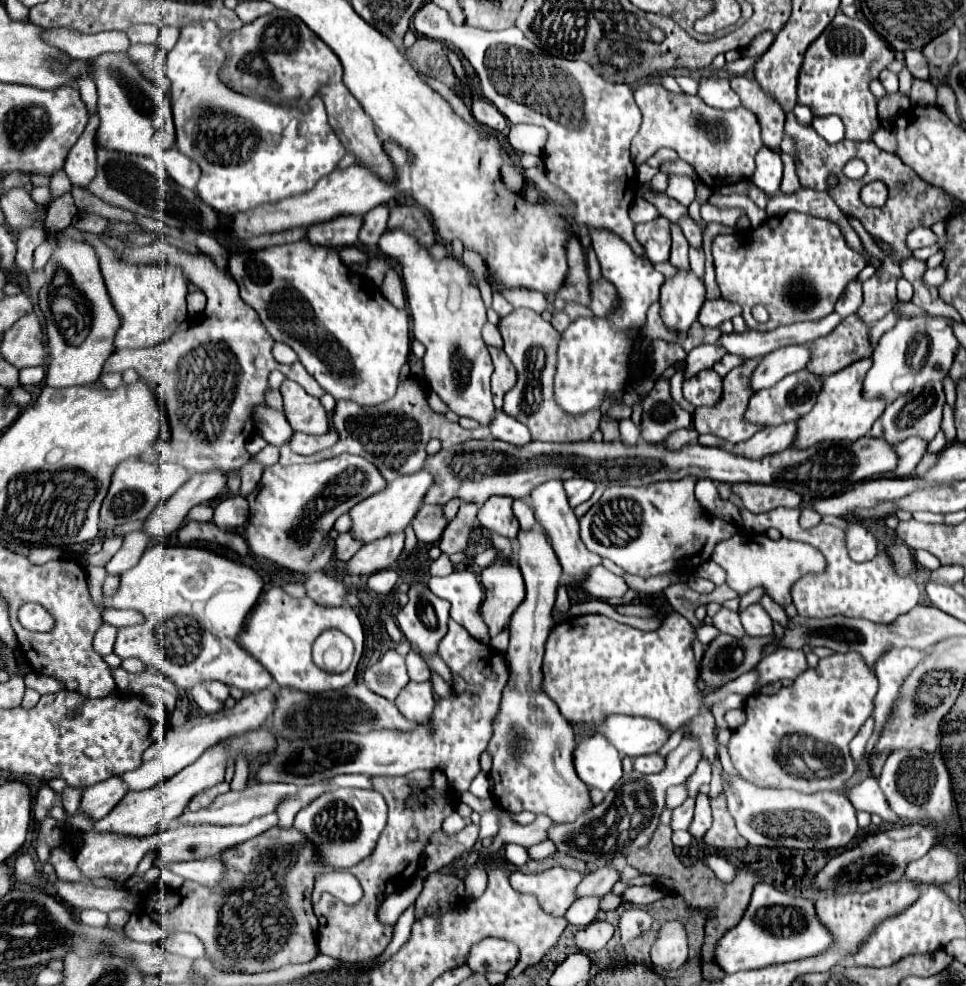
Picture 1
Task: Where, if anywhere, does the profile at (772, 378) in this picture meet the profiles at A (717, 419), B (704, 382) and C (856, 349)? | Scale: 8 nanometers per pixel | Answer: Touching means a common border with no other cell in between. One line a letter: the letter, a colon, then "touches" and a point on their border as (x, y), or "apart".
A: touches (750, 377)
B: apart
C: touches (809, 356)

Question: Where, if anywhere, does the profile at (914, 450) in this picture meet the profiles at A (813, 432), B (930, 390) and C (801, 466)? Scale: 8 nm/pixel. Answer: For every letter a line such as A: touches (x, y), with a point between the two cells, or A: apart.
A: apart
B: touches (911, 437)
C: touches (897, 460)

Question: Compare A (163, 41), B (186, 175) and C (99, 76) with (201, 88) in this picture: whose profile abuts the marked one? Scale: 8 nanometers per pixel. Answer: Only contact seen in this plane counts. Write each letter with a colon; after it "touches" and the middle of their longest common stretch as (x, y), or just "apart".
A: touches (177, 41)
B: touches (195, 162)
C: touches (173, 119)

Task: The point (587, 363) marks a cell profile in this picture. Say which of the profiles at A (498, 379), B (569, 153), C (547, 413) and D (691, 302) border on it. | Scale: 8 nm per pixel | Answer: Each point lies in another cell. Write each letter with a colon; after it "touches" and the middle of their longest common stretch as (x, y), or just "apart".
A: apart
B: touches (619, 238)
C: touches (553, 387)
D: touches (659, 290)

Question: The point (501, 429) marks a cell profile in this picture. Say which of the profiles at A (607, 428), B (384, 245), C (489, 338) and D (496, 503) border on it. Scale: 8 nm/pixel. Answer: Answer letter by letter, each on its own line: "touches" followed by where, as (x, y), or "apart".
A: apart
B: touches (491, 418)
C: apart
D: apart

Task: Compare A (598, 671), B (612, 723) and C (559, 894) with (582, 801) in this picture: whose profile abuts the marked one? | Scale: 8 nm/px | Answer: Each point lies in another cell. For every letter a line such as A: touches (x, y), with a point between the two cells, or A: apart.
A: touches (542, 678)
B: apart
C: apart

